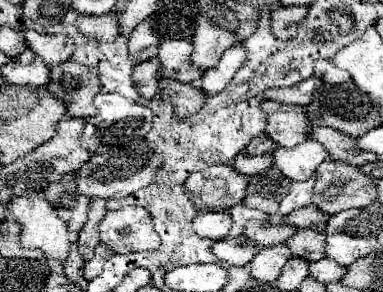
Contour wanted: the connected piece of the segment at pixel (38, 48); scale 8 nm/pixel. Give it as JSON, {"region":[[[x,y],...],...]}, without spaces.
{"region":[[[30,29],[26,31],[26,43],[48,65],[60,65],[74,53],[74,45],[66,35],[42,35]]]}

